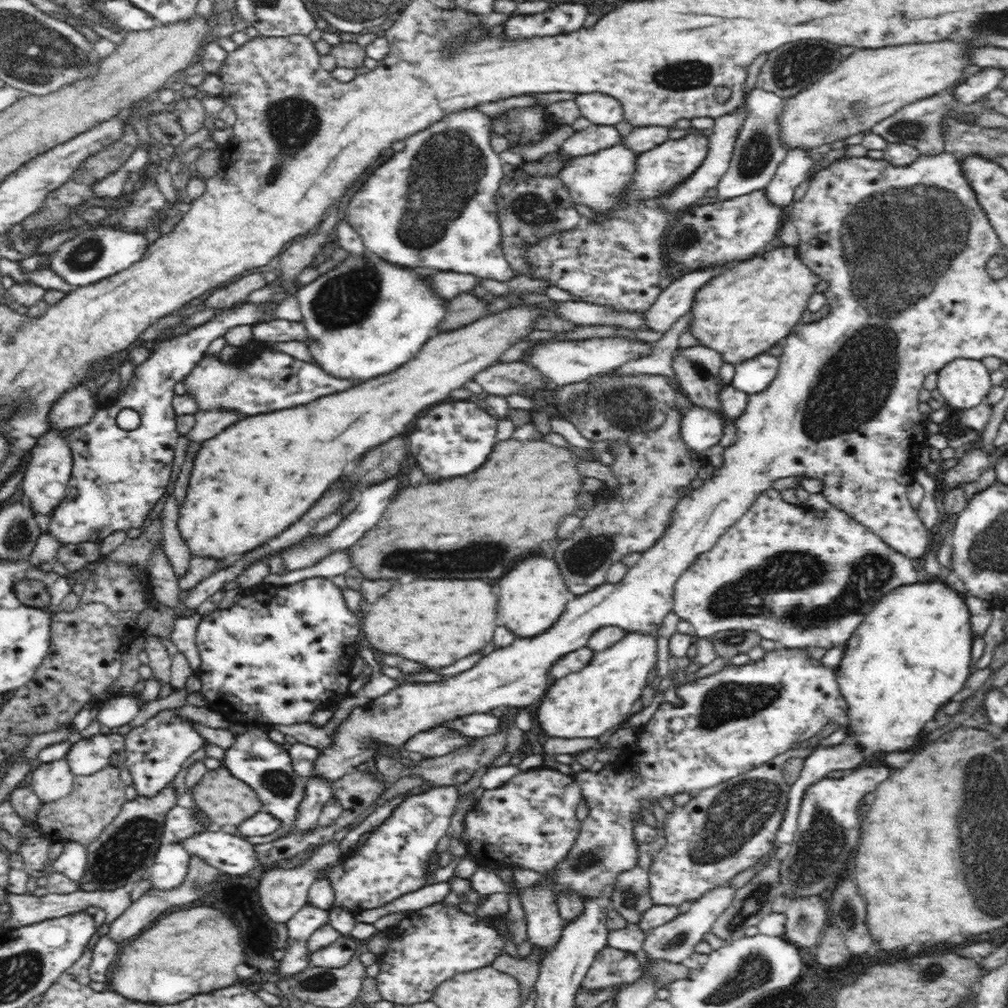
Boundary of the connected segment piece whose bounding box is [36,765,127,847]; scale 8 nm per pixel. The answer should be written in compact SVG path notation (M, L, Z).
M108 765L91 775L76 775L70 794L55 801L41 803L36 823L47 835L50 834L51 839L74 841L88 846L116 818L127 800L127 787L120 778L120 771L118 767Z

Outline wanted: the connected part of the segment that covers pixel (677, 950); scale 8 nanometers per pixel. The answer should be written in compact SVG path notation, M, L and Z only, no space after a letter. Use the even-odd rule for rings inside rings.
M729 882L718 885L692 902L687 912L679 914L668 924L662 924L647 932L643 949L646 956L652 960L650 964L654 964L656 960L668 960L674 964L684 963L695 952L695 946L711 933L711 926L716 922L716 918L730 908L735 900L735 893L736 889Z

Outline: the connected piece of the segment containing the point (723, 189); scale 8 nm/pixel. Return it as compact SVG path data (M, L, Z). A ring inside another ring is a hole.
M754 87L745 95L746 116L739 128L728 170L717 184L720 200L730 200L754 190L762 190L770 184L789 148L780 139L779 119L785 108L785 99L774 92Z

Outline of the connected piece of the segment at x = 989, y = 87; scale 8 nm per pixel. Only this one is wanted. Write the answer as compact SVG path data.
M981 67L978 72L966 75L965 81L960 83L960 86L956 86L956 90L951 91L952 95L963 104L974 104L974 101L992 92L1004 75L1002 69Z

